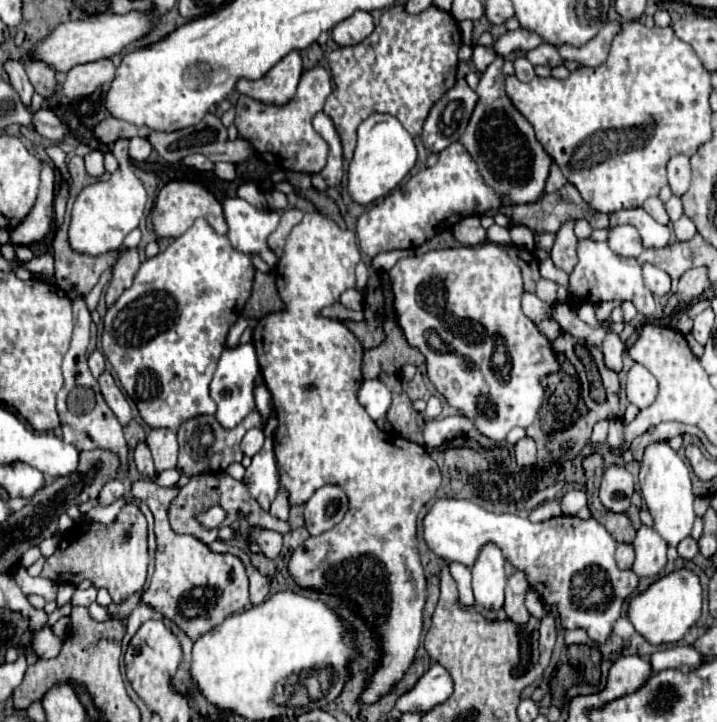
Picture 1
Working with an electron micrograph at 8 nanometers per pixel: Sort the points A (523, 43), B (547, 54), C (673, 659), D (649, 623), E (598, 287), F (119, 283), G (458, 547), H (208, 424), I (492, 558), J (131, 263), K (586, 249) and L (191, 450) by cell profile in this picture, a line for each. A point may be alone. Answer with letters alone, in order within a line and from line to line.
A
B
C
D
E K
F J
G
H L
I

